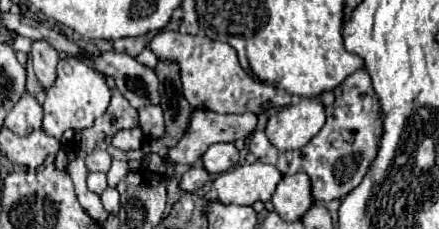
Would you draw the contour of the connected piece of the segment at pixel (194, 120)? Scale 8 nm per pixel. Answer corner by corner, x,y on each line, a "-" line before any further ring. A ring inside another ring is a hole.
197,109
191,117
187,133
167,155
169,161
179,165
191,165
207,151
211,143
237,141
251,135
257,125
255,113
241,115
219,115
207,109

